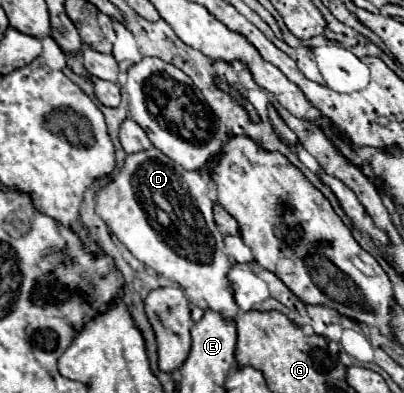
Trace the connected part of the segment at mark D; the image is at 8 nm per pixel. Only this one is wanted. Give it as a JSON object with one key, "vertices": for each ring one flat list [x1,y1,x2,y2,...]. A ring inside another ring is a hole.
{"vertices":[[158,148,128,154,120,172,94,194,96,214,132,256,176,282,194,306,234,320,240,308,228,280,232,262,224,252,224,236,214,224,212,208,208,178,198,170,180,168]]}

